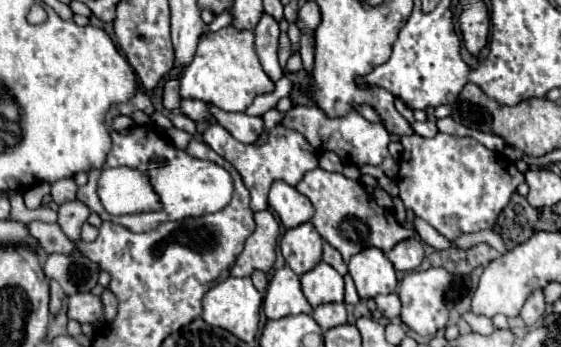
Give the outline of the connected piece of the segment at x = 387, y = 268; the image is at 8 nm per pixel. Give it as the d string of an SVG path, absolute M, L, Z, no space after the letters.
M366 247L356 253L348 263L348 271L362 299L376 297L380 293L394 293L398 287L396 269L378 247Z

